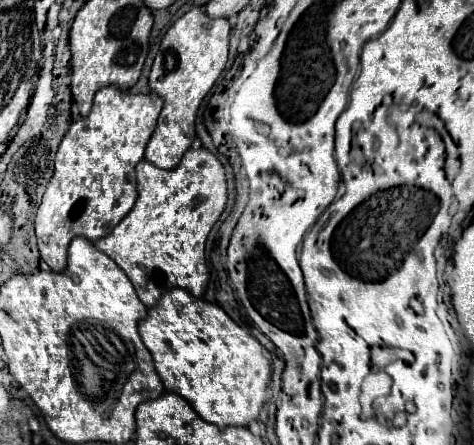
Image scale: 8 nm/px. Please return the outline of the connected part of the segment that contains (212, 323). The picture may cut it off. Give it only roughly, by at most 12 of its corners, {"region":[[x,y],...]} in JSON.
{"region":[[167,291],[139,323],[165,389],[247,427],[271,355],[219,305]]}

